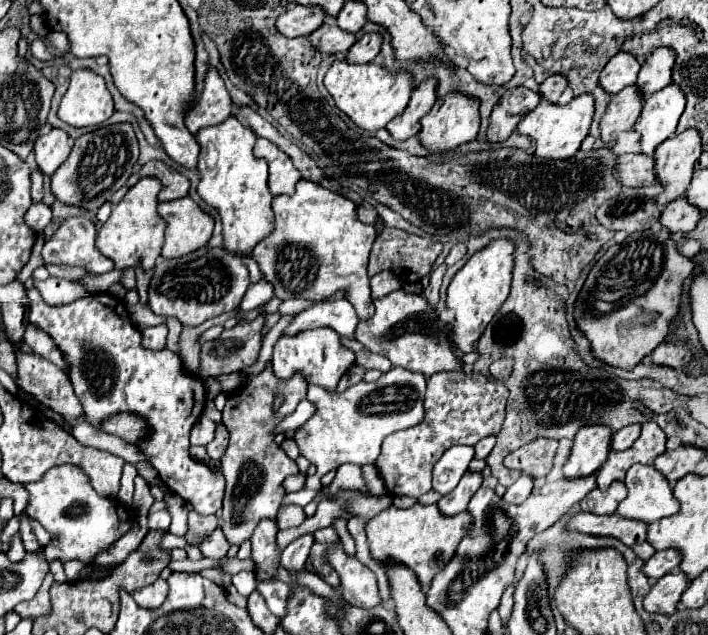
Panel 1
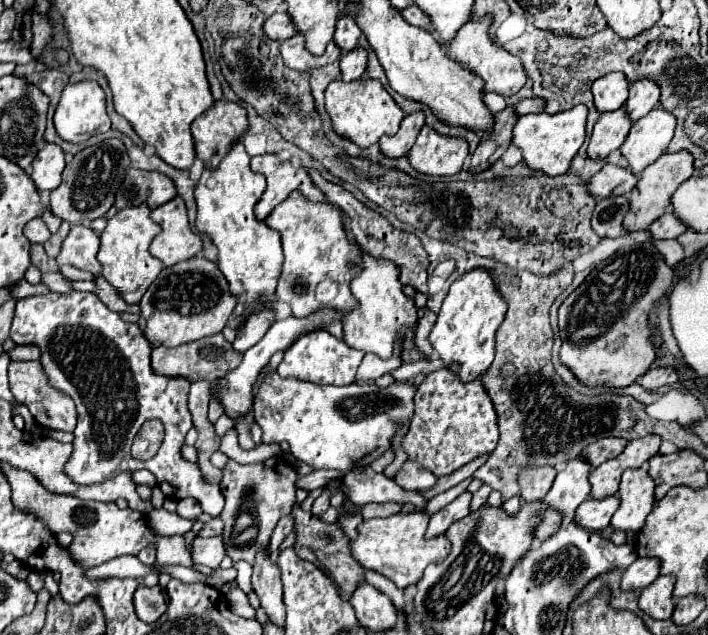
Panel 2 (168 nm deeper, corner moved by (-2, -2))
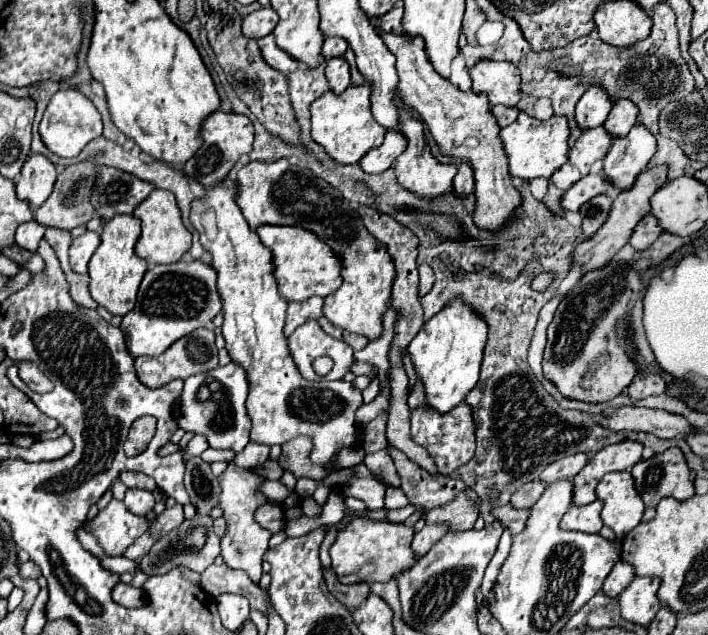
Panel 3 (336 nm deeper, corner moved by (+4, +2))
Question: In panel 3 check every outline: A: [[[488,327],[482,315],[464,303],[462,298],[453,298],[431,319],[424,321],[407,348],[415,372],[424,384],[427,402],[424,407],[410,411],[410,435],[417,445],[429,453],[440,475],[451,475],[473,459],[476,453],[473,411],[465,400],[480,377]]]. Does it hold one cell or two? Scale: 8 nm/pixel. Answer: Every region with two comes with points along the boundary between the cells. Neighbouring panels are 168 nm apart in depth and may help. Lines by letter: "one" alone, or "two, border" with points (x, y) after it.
A: two, border (464, 401), (445, 413), (439, 413), (433, 407), (427, 405)

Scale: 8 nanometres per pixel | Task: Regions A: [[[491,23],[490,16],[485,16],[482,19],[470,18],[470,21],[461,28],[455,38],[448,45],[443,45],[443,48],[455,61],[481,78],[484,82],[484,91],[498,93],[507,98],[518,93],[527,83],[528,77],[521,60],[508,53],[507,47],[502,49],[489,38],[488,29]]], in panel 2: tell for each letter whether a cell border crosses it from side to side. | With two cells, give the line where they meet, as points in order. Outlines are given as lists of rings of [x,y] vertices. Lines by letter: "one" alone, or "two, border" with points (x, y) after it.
A: one

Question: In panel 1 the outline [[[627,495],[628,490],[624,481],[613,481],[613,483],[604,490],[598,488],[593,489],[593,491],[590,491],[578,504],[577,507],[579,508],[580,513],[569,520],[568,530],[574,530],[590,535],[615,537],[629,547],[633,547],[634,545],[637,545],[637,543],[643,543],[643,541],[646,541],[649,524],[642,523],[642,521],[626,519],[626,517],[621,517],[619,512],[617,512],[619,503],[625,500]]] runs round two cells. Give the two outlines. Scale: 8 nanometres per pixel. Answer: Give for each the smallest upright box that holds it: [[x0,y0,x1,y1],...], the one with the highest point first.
[[578,481,628,515],[568,512,649,547]]

